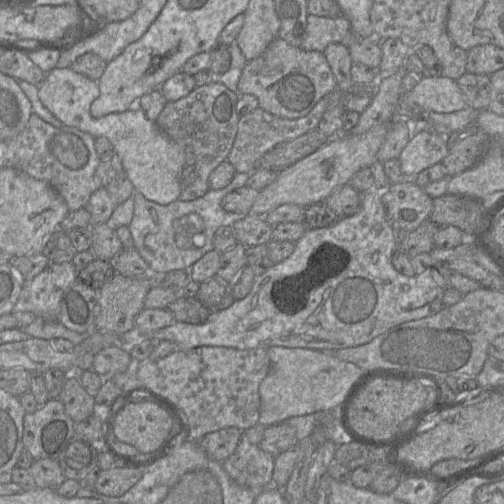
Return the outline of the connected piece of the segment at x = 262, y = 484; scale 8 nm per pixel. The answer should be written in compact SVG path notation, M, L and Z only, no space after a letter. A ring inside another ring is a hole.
M256 424L242 430L235 452L221 462L224 471L235 483L257 493L272 486L276 458L260 447L265 428Z

